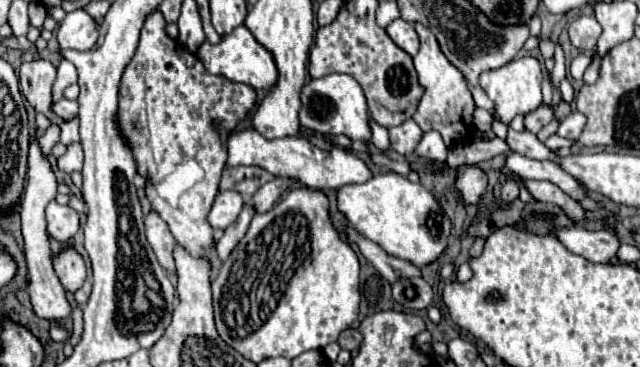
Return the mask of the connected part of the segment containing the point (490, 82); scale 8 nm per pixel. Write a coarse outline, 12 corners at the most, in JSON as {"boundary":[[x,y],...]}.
{"boundary":[[532,55],[482,73],[480,85],[504,123],[542,103]]}

